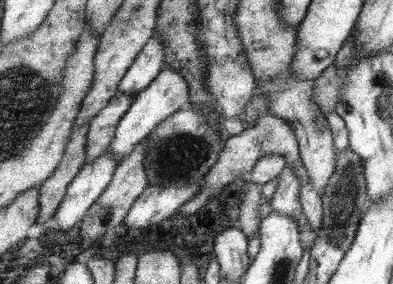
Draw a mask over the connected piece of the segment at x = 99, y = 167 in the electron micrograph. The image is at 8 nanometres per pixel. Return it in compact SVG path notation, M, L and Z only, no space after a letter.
M110 150L100 155L98 159L88 161L88 163L84 164L84 167L78 172L78 175L70 182L66 196L64 196L60 205L58 205L58 210L56 210L53 216L54 220L58 222L58 226L56 227L57 230L60 232L68 232L68 230L76 226L76 224L83 219L83 216L86 216L87 210L110 185L116 166L118 166L118 163L114 161L114 157L112 157Z

